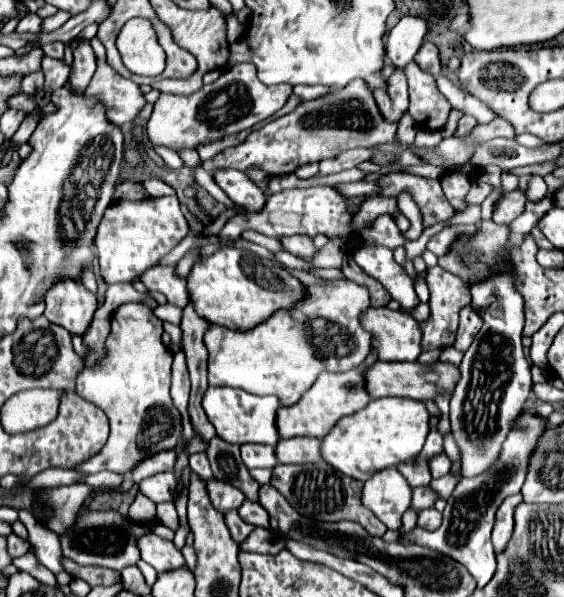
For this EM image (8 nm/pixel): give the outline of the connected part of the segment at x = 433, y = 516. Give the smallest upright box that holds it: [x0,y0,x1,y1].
[418,507,442,529]

